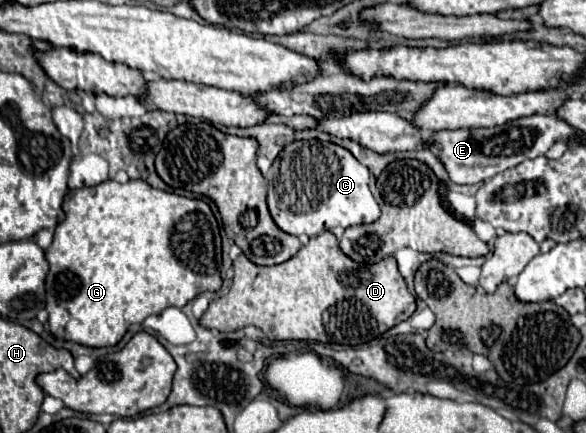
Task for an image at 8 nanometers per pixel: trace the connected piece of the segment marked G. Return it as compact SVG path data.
M105 180L99 186L85 186L77 190L69 190L67 198L63 200L63 210L65 210L65 220L55 228L53 244L45 250L45 258L49 262L49 274L45 278L45 288L47 288L47 312L49 312L49 328L55 336L63 340L73 340L83 346L91 348L103 348L103 346L115 346L127 328L135 322L143 322L151 314L159 314L169 306L183 308L189 300L193 300L201 292L217 292L221 288L221 276L219 276L219 266L221 266L221 236L219 236L219 226L217 220L205 200L197 198L185 198L177 196L173 192L157 190L149 186L143 180L129 180L125 184L119 184L115 180Z

